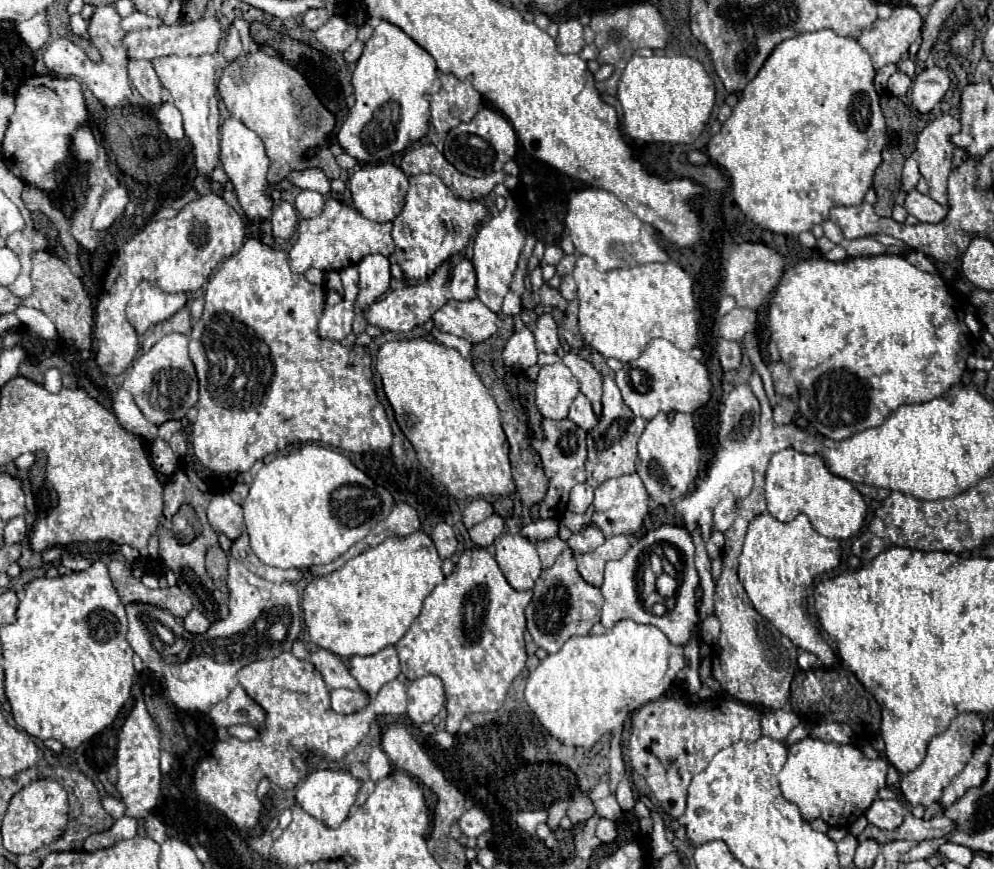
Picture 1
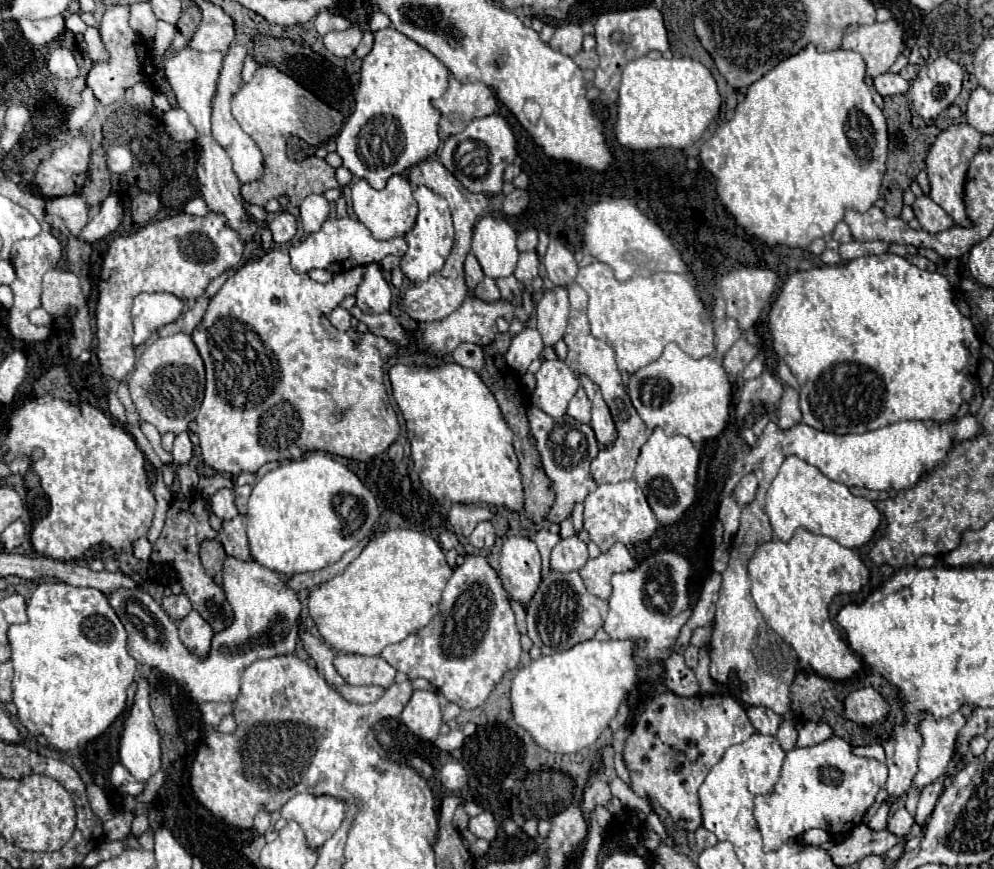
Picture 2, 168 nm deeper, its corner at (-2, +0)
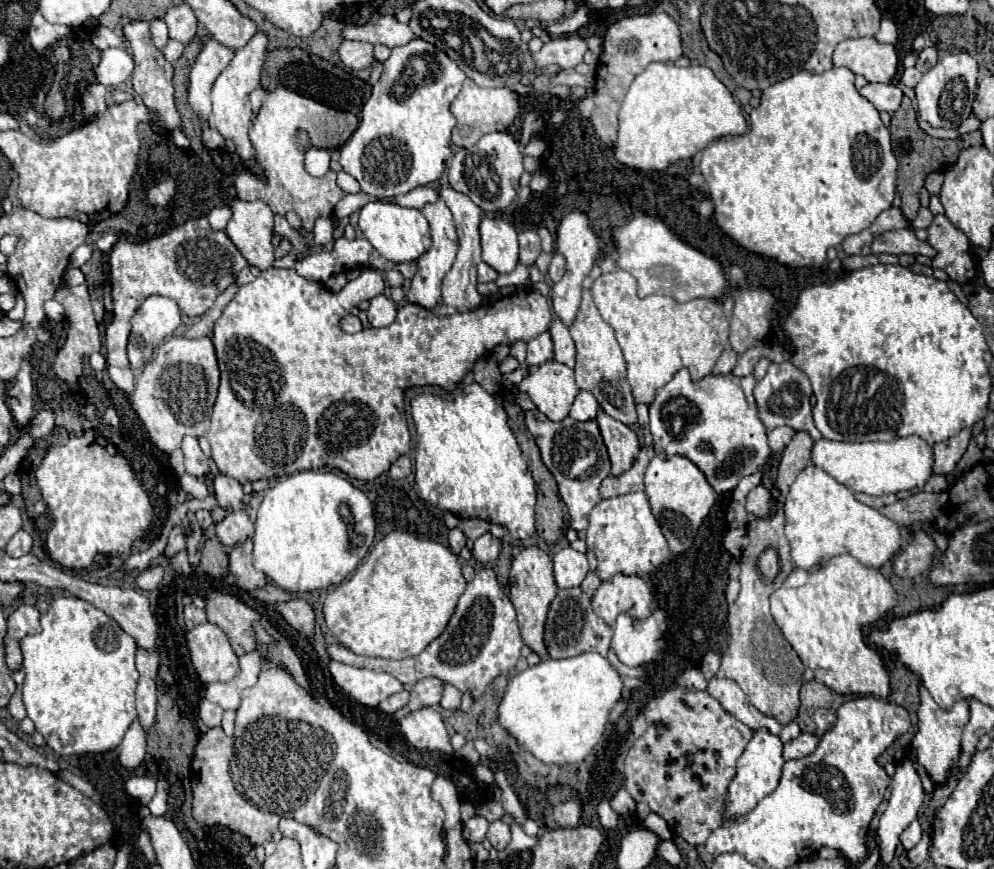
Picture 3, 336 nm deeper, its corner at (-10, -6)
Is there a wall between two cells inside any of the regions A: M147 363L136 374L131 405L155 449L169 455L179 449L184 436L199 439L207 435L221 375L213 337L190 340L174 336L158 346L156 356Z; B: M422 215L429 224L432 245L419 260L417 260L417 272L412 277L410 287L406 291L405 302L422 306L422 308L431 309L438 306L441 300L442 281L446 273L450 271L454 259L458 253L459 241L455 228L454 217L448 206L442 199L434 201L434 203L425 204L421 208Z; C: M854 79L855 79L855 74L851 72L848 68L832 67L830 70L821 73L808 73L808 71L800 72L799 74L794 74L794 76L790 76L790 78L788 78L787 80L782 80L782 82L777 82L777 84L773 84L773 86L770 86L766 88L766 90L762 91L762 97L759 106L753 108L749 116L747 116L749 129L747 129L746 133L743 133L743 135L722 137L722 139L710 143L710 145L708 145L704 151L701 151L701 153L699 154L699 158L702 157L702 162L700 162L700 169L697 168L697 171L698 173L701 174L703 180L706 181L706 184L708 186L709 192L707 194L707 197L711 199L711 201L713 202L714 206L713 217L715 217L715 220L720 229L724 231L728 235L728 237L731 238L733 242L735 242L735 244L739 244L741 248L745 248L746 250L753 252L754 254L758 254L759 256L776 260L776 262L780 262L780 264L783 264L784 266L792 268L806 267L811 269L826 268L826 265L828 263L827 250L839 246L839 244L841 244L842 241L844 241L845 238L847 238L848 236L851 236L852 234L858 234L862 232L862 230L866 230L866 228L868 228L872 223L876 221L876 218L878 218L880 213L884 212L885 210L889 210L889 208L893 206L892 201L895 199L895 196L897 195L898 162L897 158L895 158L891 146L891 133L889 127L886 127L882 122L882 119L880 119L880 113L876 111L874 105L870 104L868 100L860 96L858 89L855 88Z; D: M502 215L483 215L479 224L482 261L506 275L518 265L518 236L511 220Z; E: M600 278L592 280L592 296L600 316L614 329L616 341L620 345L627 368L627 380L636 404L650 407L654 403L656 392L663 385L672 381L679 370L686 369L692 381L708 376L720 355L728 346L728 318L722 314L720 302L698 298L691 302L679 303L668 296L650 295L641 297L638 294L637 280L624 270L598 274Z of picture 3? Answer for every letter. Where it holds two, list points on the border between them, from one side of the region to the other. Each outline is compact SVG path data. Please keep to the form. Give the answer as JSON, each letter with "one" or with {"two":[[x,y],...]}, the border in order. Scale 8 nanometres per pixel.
{"A":"one","B":"one","C":"one","D":"one","E":"one"}

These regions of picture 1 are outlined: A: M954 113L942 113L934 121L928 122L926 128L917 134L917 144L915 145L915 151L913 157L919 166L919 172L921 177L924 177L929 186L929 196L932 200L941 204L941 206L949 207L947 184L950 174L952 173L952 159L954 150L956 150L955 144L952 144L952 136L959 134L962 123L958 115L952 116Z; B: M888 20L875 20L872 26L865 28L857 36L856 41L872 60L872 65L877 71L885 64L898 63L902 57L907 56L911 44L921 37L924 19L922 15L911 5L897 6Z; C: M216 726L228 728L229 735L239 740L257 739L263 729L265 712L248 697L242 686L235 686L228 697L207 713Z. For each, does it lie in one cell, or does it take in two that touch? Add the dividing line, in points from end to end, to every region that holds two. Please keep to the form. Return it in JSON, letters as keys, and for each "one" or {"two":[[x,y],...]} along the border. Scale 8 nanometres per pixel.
{"A":"one","B":"one","C":{"two":[[228,728],[232,724],[243,723],[256,727],[259,730]]}}

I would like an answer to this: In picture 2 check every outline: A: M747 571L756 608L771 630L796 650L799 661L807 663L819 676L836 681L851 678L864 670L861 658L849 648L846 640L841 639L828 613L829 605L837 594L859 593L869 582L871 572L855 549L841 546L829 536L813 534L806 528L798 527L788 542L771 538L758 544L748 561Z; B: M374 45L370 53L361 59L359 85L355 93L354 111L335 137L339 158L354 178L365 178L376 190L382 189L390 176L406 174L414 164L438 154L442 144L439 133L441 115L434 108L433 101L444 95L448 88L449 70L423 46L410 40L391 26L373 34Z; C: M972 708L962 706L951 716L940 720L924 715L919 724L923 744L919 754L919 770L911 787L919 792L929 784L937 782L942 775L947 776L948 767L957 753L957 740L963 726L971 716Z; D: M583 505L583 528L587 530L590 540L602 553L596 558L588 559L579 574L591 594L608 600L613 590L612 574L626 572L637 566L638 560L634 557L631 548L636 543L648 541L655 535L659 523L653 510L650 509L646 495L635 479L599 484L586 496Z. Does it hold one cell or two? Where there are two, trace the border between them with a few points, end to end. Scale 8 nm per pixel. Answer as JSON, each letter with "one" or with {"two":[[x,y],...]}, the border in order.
{"A":"one","B":"one","C":"one","D":{"two":[[630,548],[620,541],[616,541],[602,553]]}}

